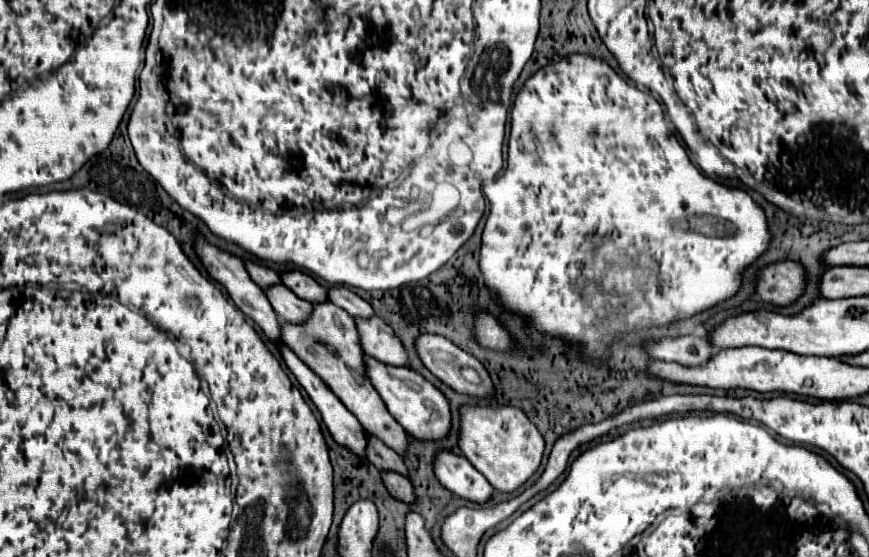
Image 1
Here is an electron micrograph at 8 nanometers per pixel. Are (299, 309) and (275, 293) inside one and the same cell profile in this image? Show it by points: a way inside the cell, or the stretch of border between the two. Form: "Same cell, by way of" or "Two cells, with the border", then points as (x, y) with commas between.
Same cell, by way of (287, 302)

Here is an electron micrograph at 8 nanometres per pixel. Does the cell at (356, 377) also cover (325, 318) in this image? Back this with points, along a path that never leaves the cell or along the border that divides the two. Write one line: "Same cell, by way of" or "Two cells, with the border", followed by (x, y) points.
Same cell, by way of (357, 373)

